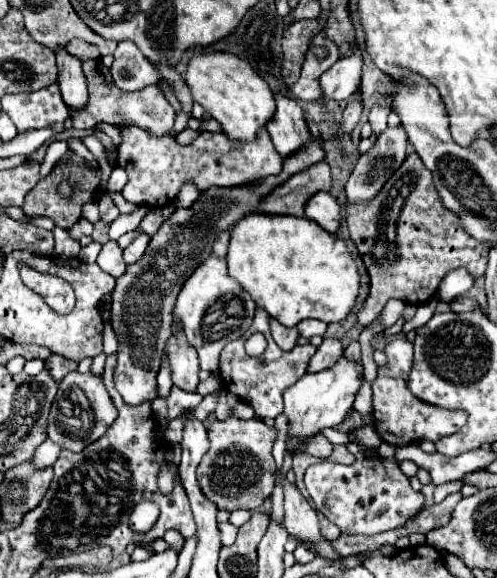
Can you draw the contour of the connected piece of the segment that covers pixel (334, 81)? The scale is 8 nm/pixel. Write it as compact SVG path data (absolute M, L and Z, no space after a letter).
M353 43L353 53L347 57L341 57L329 71L323 73L321 77L321 87L323 87L323 97L325 99L349 99L361 83L361 67L363 67L363 57L361 49L357 43Z

